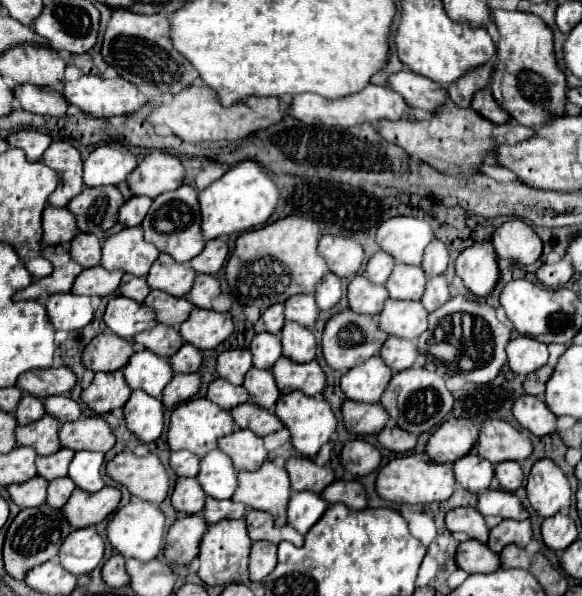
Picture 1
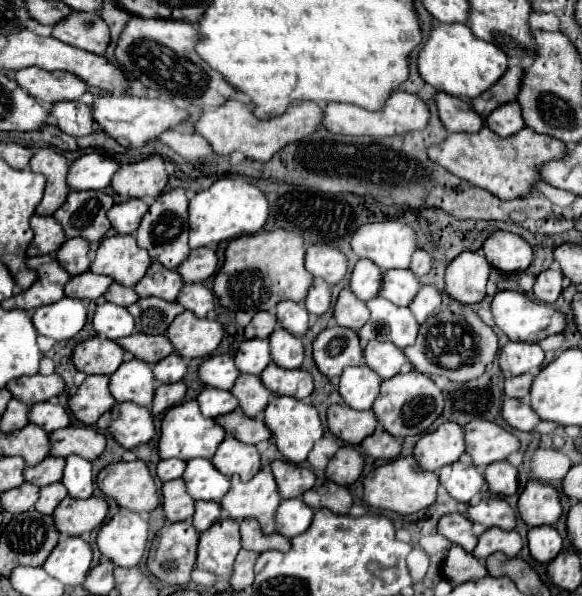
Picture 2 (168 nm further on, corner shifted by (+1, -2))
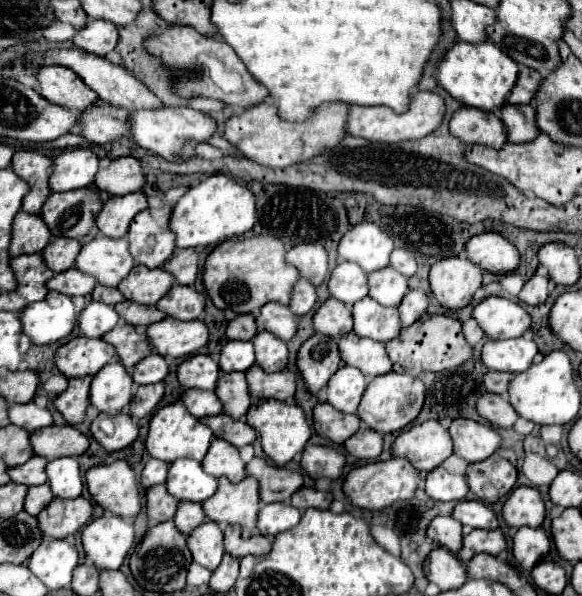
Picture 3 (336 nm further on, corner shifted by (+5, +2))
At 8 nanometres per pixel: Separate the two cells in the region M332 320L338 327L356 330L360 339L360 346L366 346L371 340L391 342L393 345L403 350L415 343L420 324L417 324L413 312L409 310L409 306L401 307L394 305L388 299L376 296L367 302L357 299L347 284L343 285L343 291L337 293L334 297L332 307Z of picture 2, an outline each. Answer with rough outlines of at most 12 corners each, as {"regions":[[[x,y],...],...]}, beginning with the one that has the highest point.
{"regions":[[[347,284],[334,297],[332,320],[358,331],[369,319],[366,302]],[[376,296],[360,346],[371,340],[403,350],[415,343],[420,324],[409,306]]]}

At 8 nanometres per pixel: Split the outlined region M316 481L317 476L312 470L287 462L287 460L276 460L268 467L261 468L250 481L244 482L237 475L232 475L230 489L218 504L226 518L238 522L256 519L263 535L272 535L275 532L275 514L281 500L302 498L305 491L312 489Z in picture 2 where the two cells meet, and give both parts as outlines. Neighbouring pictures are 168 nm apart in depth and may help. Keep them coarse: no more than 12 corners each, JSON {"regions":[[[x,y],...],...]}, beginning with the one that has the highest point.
{"regions":[[[287,460],[273,461],[282,500],[302,498],[317,476]],[[264,467],[247,482],[232,475],[218,504],[226,518],[256,519],[275,532],[281,500]]]}

